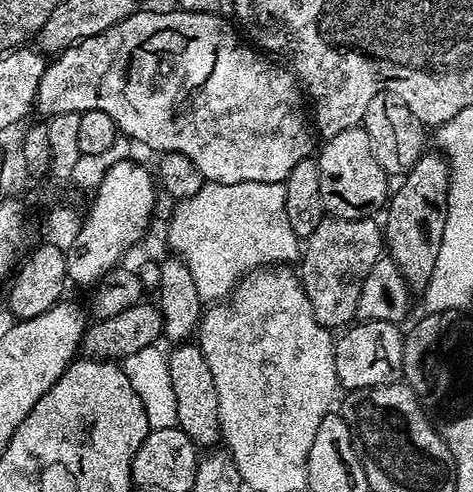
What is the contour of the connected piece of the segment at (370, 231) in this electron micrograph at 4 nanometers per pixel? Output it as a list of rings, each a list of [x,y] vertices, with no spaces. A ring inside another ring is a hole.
[[[323,217],[319,225],[315,225],[315,233],[304,240],[299,255],[299,278],[319,325],[330,329],[345,329],[357,319],[359,289],[367,273],[371,273],[371,265],[375,265],[375,261],[383,255],[383,227],[375,220],[373,217]]]

